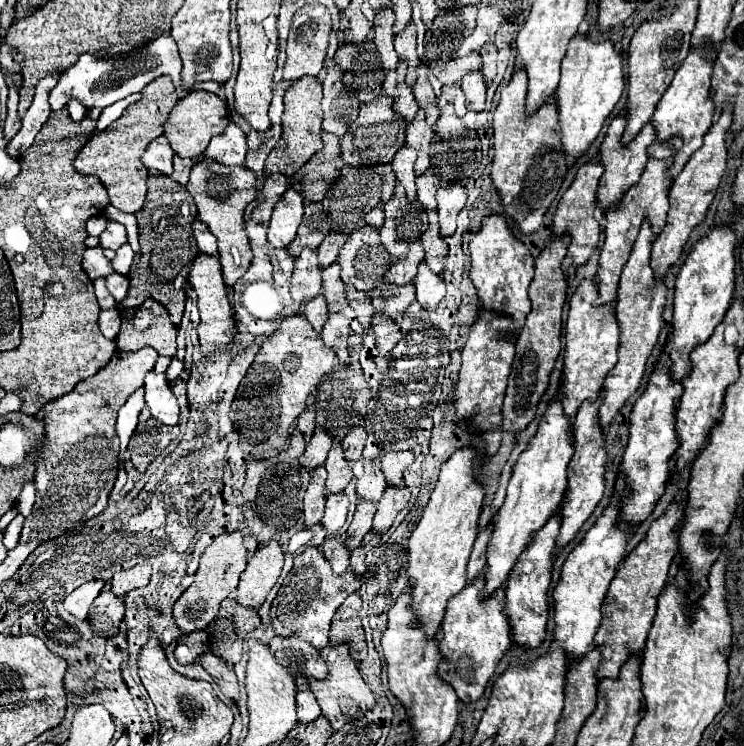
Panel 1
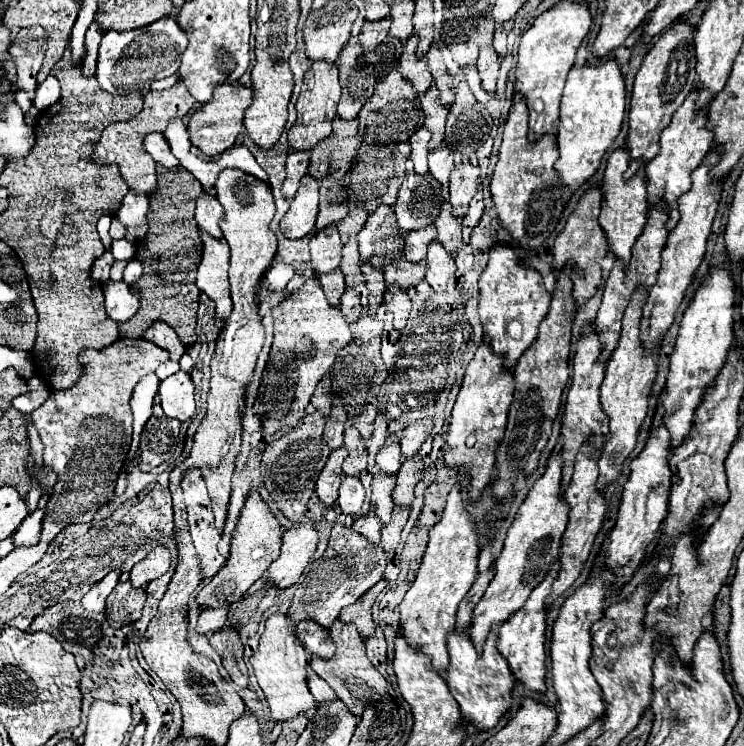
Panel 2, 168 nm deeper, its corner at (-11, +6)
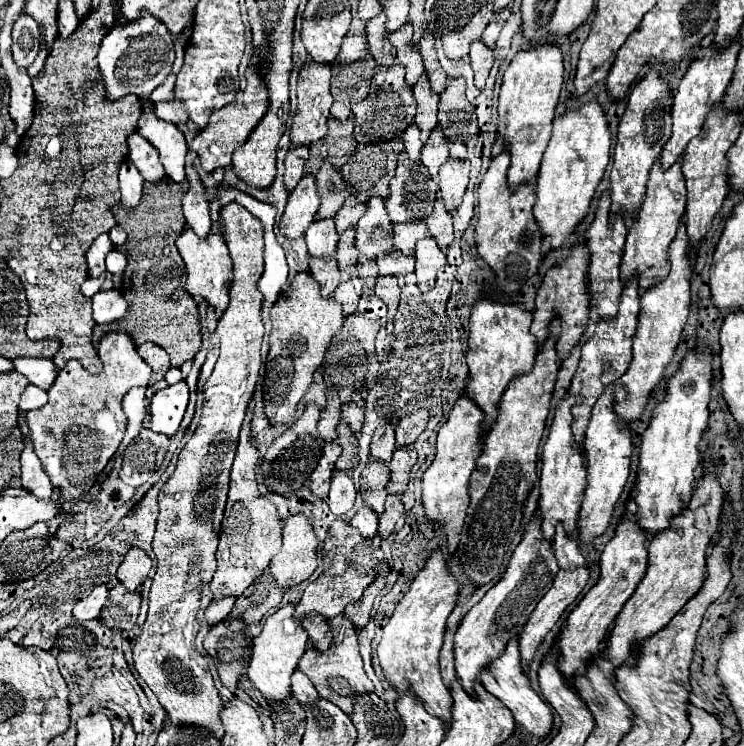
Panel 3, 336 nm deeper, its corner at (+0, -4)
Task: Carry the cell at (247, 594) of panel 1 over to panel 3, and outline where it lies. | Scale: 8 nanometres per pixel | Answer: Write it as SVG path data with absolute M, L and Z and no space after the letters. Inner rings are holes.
M302 513L288 517L284 527L284 545L272 557L270 571L280 587L292 587L306 581L316 569L318 537L312 523Z

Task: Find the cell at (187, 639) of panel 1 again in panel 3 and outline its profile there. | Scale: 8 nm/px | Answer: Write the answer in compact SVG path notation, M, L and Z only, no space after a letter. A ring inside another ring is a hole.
M222 597L222 599L212 601L212 603L208 605L208 609L206 609L206 619L208 619L208 623L210 623L210 625L216 625L216 623L220 623L222 619L226 619L226 615L232 611L234 603L236 603L236 597Z

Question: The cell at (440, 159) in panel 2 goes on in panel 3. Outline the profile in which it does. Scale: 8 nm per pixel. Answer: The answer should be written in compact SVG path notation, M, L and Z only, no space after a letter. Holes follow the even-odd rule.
M438 129L428 137L428 141L422 147L422 163L428 169L434 169L434 165L430 167L430 163L438 163L436 167L440 167L446 159L448 159L448 139L444 137L444 133L440 133Z

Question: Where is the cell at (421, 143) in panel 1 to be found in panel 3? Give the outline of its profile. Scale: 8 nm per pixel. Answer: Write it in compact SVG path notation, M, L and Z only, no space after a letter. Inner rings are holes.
M420 75L420 79L416 81L416 87L414 87L414 97L418 101L418 111L416 111L416 123L422 131L422 139L426 141L428 135L432 133L432 129L436 127L438 119L438 95L432 93L430 89L430 81L428 81L428 75Z

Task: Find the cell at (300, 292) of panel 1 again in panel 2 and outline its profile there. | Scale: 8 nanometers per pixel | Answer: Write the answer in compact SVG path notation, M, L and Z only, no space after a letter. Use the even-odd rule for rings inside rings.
M333 225L317 231L311 237L309 247L311 247L311 265L313 265L315 275L331 273L331 269L339 267L343 243L341 243L339 233Z

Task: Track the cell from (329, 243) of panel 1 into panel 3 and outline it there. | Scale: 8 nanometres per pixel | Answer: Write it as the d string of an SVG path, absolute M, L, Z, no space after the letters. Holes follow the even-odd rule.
M348 195L348 199L344 201L344 205L340 207L340 211L334 217L338 233L344 233L350 225L358 223L358 219L364 215L366 207L368 207L366 201L360 201L356 195Z

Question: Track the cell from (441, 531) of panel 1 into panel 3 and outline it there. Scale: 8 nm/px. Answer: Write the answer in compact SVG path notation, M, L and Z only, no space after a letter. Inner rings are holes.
M434 551L430 555L430 559L426 561L426 567L416 575L416 579L412 581L408 593L402 597L402 601L396 605L388 625L384 627L384 633L382 633L382 639L378 643L378 659L380 659L380 665L382 665L382 671L384 671L384 677L386 681L398 691L398 693L414 693L422 703L424 703L424 709L442 719L444 727L448 729L450 723L452 723L452 697L450 697L450 691L446 689L446 685L442 683L440 679L440 667L438 667L438 655L440 655L440 649L442 649L442 637L444 637L444 629L446 629L446 619L448 615L452 613L454 605L456 605L456 599L458 599L458 583L456 579L448 573L448 563L444 559L444 555L440 551Z

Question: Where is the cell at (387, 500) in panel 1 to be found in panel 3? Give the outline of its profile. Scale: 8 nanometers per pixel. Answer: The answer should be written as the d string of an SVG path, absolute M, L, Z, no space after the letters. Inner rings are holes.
M398 447L394 451L392 461L388 463L388 467L390 467L388 493L392 493L392 495L404 493L414 465L416 465L416 449L414 447Z

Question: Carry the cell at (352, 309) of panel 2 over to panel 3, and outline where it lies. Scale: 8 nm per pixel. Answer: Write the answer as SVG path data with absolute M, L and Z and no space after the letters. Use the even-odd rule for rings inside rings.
M344 283L334 295L336 295L336 299L344 305L344 313L350 315L350 313L354 311L354 307L356 307L356 295L354 295L354 289L352 289L348 283Z

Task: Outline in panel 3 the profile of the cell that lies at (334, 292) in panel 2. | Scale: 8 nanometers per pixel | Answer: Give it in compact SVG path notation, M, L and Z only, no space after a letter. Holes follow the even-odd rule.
M310 259L310 271L322 287L322 297L330 297L340 285L340 271L336 259Z

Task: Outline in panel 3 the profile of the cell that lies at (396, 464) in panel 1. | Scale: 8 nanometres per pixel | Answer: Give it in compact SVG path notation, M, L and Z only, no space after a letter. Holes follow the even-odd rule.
M418 409L400 419L396 427L396 445L412 445L418 435L426 429L428 409Z

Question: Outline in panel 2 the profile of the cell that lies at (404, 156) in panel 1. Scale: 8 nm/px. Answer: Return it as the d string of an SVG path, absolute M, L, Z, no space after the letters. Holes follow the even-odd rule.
M425 127L417 129L409 139L409 143L411 143L411 161L413 161L415 171L419 175L427 173L427 153L429 153L427 143L429 143L429 139L431 139L431 131L427 131Z

